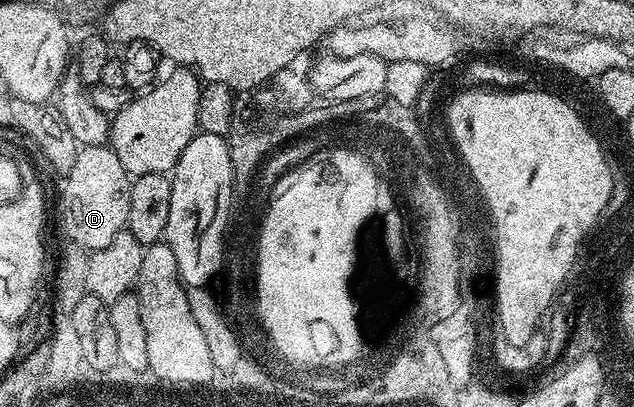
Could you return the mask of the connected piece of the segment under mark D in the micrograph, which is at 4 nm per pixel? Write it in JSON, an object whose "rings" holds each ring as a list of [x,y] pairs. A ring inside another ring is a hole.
{"rings":[[[111,145],[82,146],[77,149],[74,156],[74,168],[70,168],[68,174],[63,175],[64,187],[60,190],[60,218],[64,221],[64,230],[69,234],[75,245],[89,252],[98,248],[106,248],[114,236],[118,236],[128,225],[128,213],[130,212],[130,188],[132,178],[122,168],[122,160],[118,160]]]}

